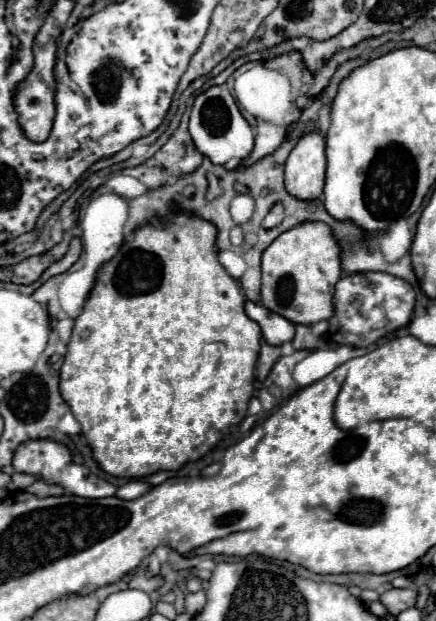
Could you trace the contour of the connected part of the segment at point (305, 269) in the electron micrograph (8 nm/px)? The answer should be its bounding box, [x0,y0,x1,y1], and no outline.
[260,221,342,325]

